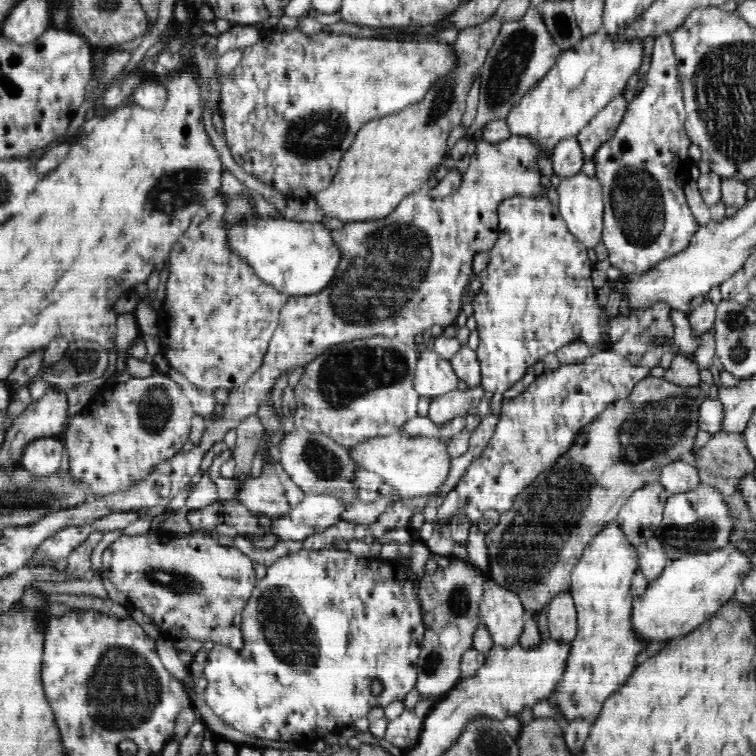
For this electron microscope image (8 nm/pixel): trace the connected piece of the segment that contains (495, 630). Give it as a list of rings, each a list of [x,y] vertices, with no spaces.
[[[493,583],[483,592],[479,611],[494,645],[511,648],[519,643],[526,621],[521,602],[522,599],[514,592]]]

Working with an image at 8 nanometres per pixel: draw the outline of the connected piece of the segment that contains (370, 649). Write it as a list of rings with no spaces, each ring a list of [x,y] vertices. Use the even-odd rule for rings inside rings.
[[[343,546],[337,549],[330,547],[322,550],[302,548],[298,552],[292,552],[286,556],[278,557],[278,560],[269,562],[265,577],[257,582],[243,611],[241,633],[243,637],[242,649],[234,650],[217,644],[210,650],[204,666],[204,675],[208,679],[206,690],[202,692],[205,702],[218,718],[221,718],[232,728],[256,738],[287,742],[293,746],[319,745],[325,734],[328,732],[338,733],[342,727],[352,725],[358,718],[364,718],[372,708],[382,707],[385,710],[392,701],[404,700],[406,695],[414,690],[417,683],[417,664],[425,638],[422,611],[419,610],[418,593],[416,592],[416,581],[408,567],[404,563],[390,562],[384,558],[358,557],[355,554],[350,554]],[[374,682],[378,682],[382,686],[380,694],[372,692]]]

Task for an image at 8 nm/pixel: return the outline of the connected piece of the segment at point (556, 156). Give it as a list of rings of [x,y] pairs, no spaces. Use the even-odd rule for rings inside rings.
[[[570,136],[570,138],[560,140],[554,146],[552,154],[553,156],[550,156],[550,160],[552,160],[554,173],[561,179],[574,176],[574,174],[578,174],[581,171],[584,164],[584,153],[580,149],[577,136]]]

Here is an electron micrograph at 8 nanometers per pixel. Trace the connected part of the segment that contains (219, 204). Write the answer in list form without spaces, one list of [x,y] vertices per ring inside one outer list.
[[[210,199],[200,206],[184,238],[170,252],[166,300],[156,312],[158,337],[169,366],[184,374],[208,395],[212,395],[217,388],[231,390],[250,380],[262,364],[262,358],[270,346],[270,339],[278,328],[279,312],[290,298],[263,283],[246,262],[231,254],[226,242],[226,210],[227,205],[223,199]]]

